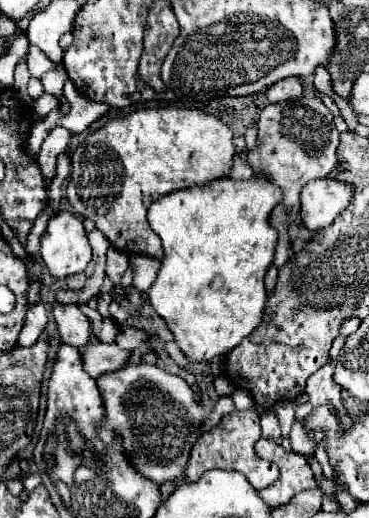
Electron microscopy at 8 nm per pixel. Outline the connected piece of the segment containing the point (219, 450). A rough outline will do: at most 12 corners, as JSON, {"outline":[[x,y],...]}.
{"outline":[[253,408],[231,412],[205,432],[185,470],[245,474],[255,490],[271,486],[279,468],[261,460]]}

